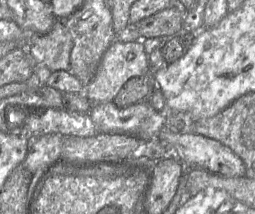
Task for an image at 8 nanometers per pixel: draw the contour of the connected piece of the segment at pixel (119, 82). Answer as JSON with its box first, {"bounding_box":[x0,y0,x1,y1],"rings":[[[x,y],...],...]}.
{"bounding_box":[85,40,151,103],"rings":[[[115,40],[104,53],[85,95],[92,103],[113,102],[123,85],[133,77],[151,76],[148,54],[142,40]]]}

